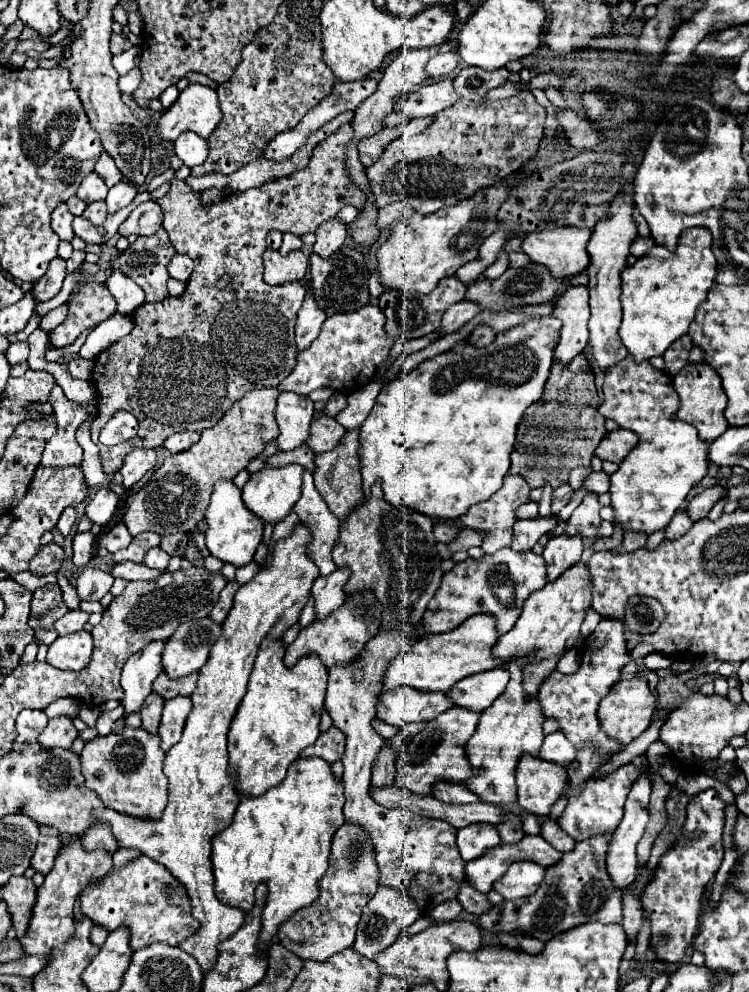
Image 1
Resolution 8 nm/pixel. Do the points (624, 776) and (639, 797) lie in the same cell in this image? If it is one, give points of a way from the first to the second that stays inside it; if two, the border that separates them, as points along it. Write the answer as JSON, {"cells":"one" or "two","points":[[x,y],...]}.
{"cells":"two","points":[[610,834],[613,834],[613,831],[622,821],[624,806],[631,787],[634,785],[634,782],[638,781],[642,772]]}

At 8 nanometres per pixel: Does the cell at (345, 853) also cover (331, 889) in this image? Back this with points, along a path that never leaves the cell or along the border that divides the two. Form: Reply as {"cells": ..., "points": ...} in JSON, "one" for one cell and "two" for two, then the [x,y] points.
{"cells":"one","points":[[342,872]]}

